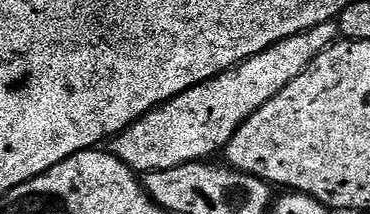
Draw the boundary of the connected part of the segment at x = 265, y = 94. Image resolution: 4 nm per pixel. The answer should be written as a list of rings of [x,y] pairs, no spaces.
[[[334,21],[320,23],[300,35],[292,35],[264,51],[252,55],[239,65],[224,70],[220,75],[176,95],[134,121],[122,133],[112,139],[115,157],[139,175],[156,171],[168,171],[184,163],[204,161],[221,154],[232,135],[264,103],[268,103],[292,79],[296,79],[319,55],[339,40],[340,34]]]

